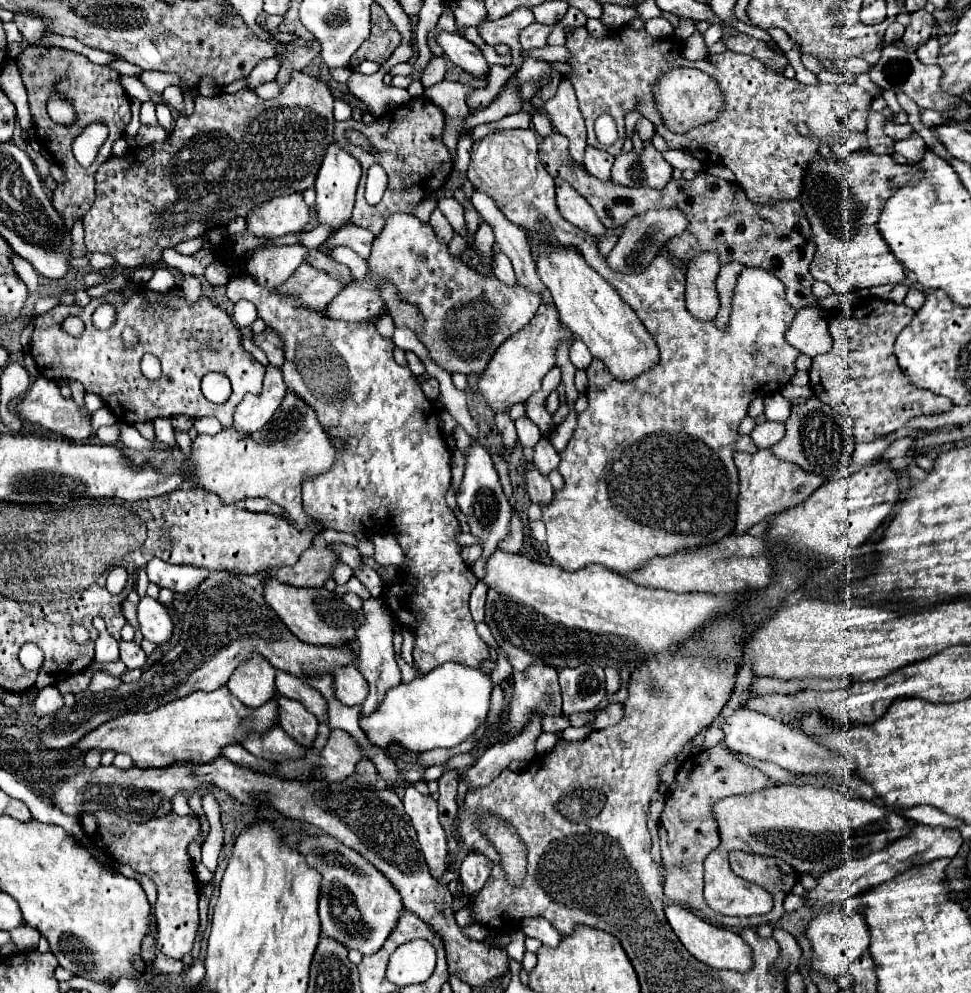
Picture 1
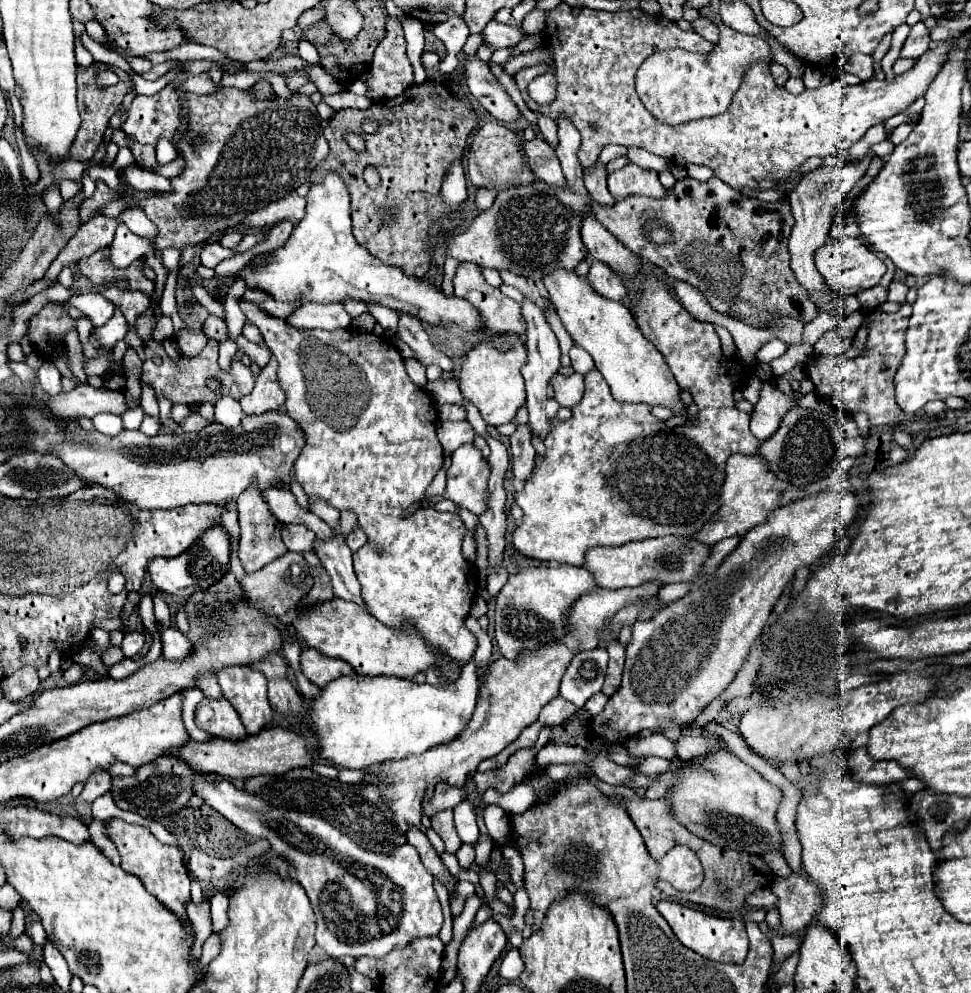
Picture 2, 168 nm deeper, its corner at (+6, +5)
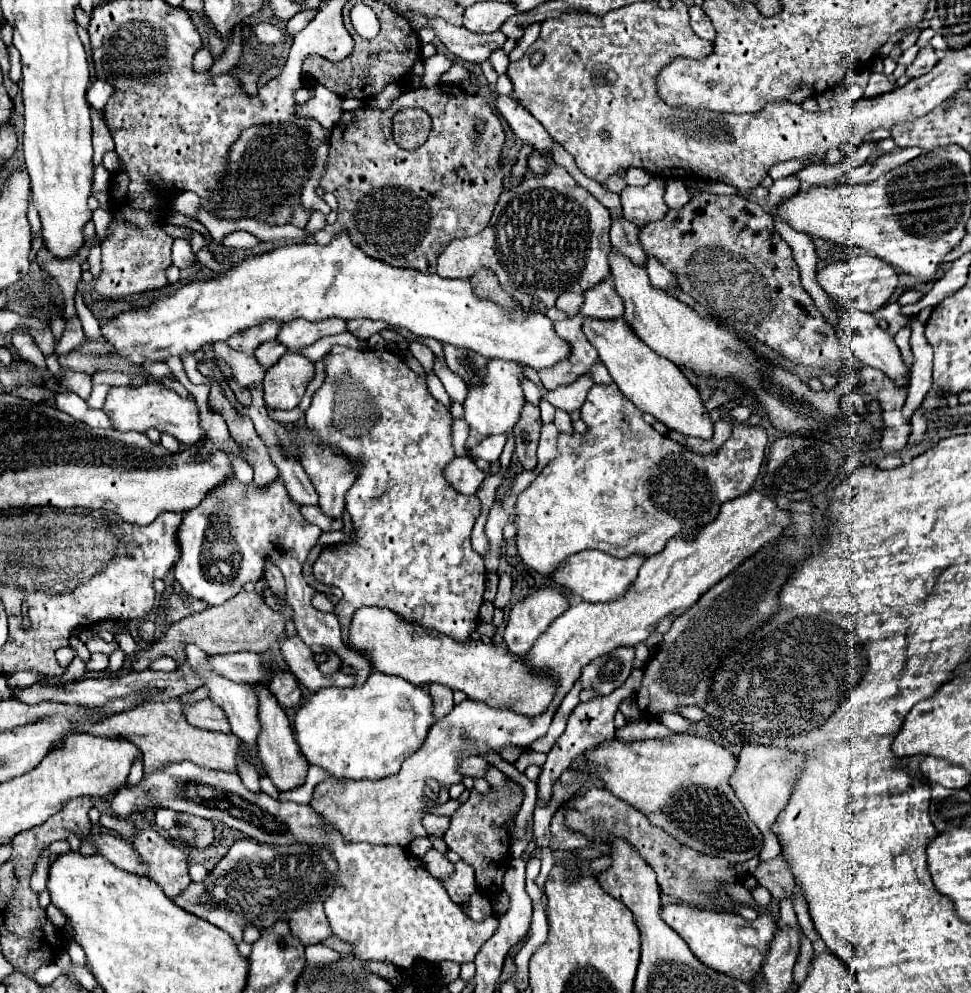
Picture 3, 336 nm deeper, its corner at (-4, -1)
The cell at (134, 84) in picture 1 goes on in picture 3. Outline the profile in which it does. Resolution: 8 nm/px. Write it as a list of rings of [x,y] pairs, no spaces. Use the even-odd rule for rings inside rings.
[[[96,80],[96,82],[90,86],[86,98],[88,98],[88,104],[90,104],[90,106],[94,106],[96,110],[102,110],[102,108],[106,106],[106,102],[110,100],[110,96],[114,96],[116,92],[118,92],[118,88],[112,86],[110,82],[106,82],[106,80]]]

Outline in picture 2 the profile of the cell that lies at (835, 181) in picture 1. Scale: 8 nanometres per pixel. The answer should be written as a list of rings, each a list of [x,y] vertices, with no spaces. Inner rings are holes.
[[[840,238],[840,240],[834,240],[834,242],[826,242],[820,250],[816,250],[816,268],[818,272],[824,276],[826,284],[842,294],[842,296],[852,296],[852,294],[858,294],[860,290],[866,290],[866,288],[874,288],[878,286],[880,278],[884,276],[886,272],[886,264],[874,254],[870,252],[862,240],[858,238]]]

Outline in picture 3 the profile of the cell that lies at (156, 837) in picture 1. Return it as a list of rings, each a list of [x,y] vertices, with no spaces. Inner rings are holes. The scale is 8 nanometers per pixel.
[[[140,830],[132,836],[136,854],[148,868],[148,878],[156,880],[168,898],[176,898],[190,886],[188,860],[184,852],[156,830]]]

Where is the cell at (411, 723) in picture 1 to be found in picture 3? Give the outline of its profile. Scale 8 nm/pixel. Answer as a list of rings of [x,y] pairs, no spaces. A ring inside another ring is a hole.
[[[372,672],[360,688],[324,688],[322,692],[316,692],[298,708],[294,728],[300,754],[310,764],[324,768],[332,776],[342,776],[348,780],[380,780],[396,774],[402,762],[422,748],[434,722],[434,700],[422,686],[412,686],[400,676]]]

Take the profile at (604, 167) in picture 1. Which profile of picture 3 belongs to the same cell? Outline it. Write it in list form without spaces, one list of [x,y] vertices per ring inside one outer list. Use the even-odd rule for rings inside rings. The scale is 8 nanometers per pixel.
[[[612,218],[610,226],[610,242],[614,248],[618,248],[624,256],[630,256],[634,264],[646,262],[646,254],[638,244],[638,226],[626,218]]]

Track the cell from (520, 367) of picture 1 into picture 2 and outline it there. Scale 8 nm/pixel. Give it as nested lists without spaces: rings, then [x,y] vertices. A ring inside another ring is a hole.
[[[506,334],[506,340],[512,342],[510,352],[500,352],[490,344],[480,344],[474,350],[470,350],[462,362],[458,378],[464,400],[468,400],[480,410],[488,426],[500,426],[512,422],[518,408],[524,404],[524,384],[520,368],[526,362],[526,346],[518,334]]]

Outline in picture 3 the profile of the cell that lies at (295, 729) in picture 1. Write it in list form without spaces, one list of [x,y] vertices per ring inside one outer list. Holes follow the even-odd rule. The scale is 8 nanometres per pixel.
[[[274,670],[274,676],[270,676],[268,680],[268,688],[272,694],[276,694],[282,708],[298,706],[302,700],[300,684],[288,670]]]

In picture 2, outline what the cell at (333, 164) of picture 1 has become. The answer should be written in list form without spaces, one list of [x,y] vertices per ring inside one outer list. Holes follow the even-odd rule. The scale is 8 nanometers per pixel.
[[[330,172],[326,174],[324,182],[322,184],[312,184],[310,188],[310,194],[308,194],[308,208],[306,208],[306,216],[304,220],[294,228],[294,232],[290,234],[288,242],[272,252],[268,252],[264,256],[262,262],[258,264],[252,264],[252,266],[246,266],[244,270],[238,272],[238,278],[242,278],[246,282],[248,288],[254,288],[254,290],[264,290],[268,292],[274,300],[280,300],[280,302],[298,302],[298,304],[304,304],[304,302],[322,302],[322,304],[330,304],[330,302],[340,302],[344,304],[346,300],[360,300],[360,302],[366,302],[366,304],[380,304],[380,306],[386,306],[390,310],[396,310],[398,314],[410,314],[414,318],[418,318],[420,322],[426,322],[430,326],[450,326],[450,324],[456,324],[464,334],[462,334],[462,340],[464,340],[464,348],[468,348],[468,334],[474,332],[474,334],[480,334],[480,336],[486,336],[486,340],[482,340],[484,344],[492,344],[496,346],[498,350],[508,350],[508,342],[502,340],[502,336],[494,336],[494,334],[488,334],[486,332],[486,326],[478,314],[478,310],[458,298],[458,296],[446,296],[438,286],[434,286],[432,282],[424,280],[424,278],[416,278],[416,276],[410,276],[410,274],[404,274],[404,270],[400,270],[398,266],[388,266],[384,262],[380,262],[378,258],[374,258],[366,248],[362,248],[356,238],[352,236],[352,220],[350,220],[350,194],[348,194],[348,188],[346,184],[342,182],[342,178],[336,174],[336,172]]]

